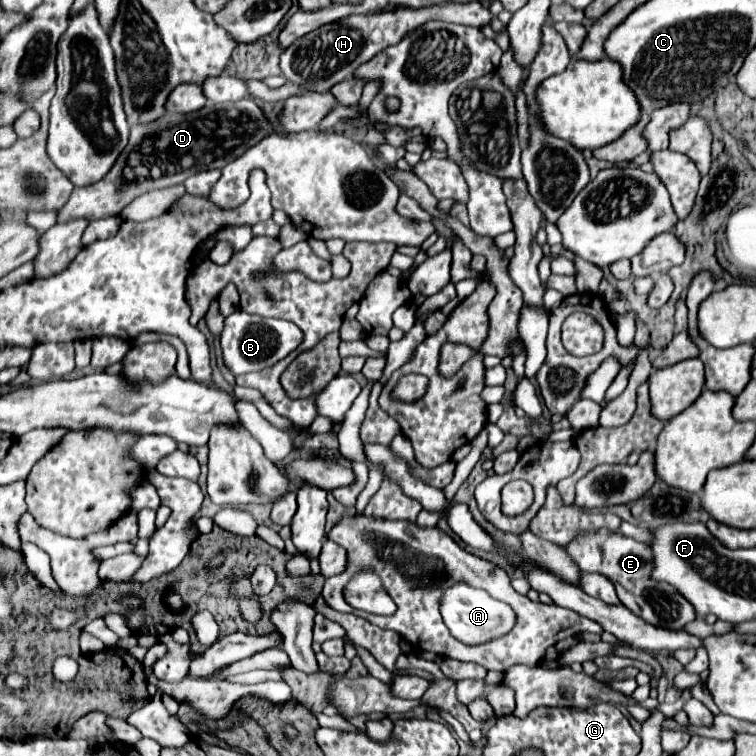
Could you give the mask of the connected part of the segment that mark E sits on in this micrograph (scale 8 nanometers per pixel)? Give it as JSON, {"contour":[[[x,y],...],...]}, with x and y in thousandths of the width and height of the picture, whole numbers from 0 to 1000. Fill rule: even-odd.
{"contour":[[[787,701],[758,714],[753,722],[747,722],[747,728],[763,743],[769,757],[790,757],[803,762],[813,772],[821,799],[827,799],[832,807],[837,807],[843,815],[853,817],[856,823],[898,833],[922,817],[917,799],[898,780],[893,780],[893,775],[880,770],[866,770],[861,765],[864,728],[856,720],[840,717],[837,712],[829,712],[824,706]]]}

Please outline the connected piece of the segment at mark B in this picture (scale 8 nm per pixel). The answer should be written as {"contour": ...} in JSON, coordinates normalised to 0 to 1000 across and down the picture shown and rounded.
{"contour":[[[321,410],[308,413],[298,421],[298,434],[292,439],[292,466],[298,484],[311,495],[327,495],[327,492],[345,492],[369,476],[374,476],[385,463],[390,463],[398,455],[398,437],[388,431],[385,426],[366,423],[366,421],[348,421],[335,418]]]}

